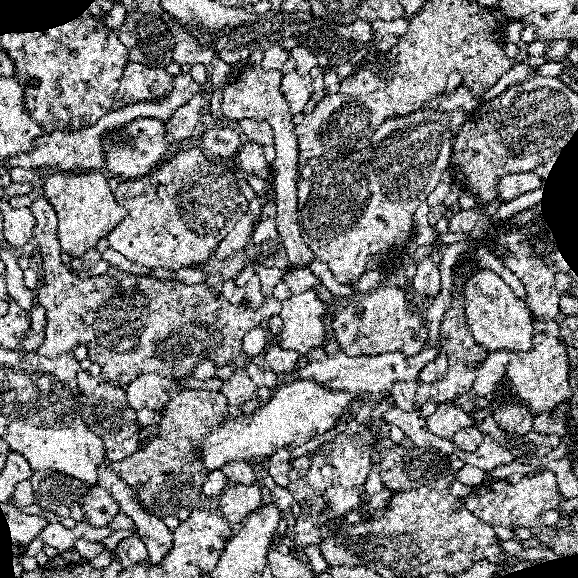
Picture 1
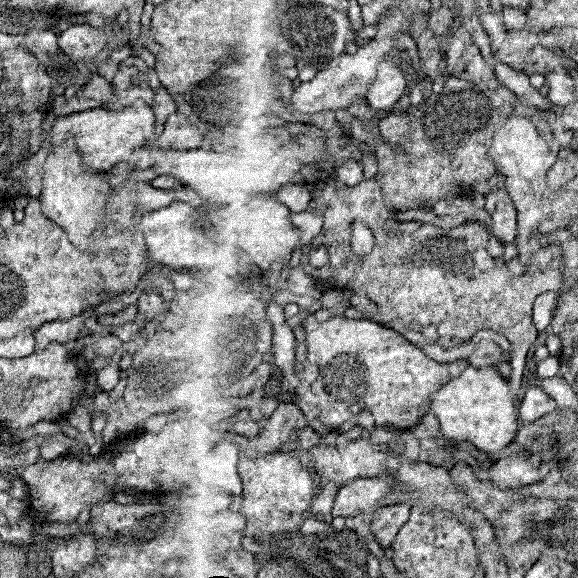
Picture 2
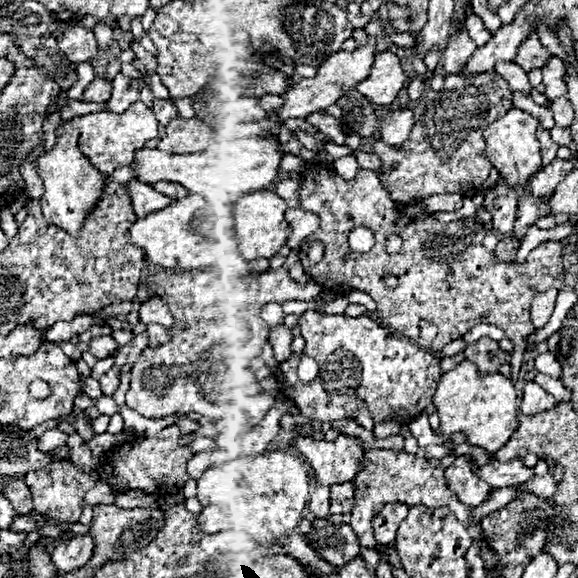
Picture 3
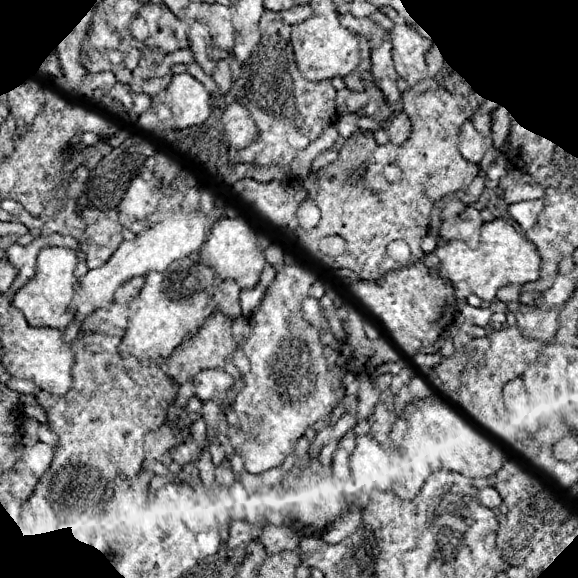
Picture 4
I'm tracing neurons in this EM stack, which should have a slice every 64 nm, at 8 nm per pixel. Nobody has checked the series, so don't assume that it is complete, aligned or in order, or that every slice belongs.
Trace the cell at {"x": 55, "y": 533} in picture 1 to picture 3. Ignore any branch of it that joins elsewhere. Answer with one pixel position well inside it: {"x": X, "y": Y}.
{"x": 552, "y": 71}

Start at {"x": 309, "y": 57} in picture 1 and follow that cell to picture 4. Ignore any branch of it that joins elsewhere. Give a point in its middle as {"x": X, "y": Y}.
{"x": 407, "y": 485}

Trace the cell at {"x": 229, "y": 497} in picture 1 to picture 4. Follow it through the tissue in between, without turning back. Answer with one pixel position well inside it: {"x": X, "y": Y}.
{"x": 184, "y": 96}

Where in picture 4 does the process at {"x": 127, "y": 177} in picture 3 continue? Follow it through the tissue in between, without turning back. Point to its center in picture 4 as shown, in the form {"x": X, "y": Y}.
{"x": 72, "y": 331}

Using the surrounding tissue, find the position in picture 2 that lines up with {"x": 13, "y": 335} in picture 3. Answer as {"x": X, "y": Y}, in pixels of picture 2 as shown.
{"x": 11, "y": 331}

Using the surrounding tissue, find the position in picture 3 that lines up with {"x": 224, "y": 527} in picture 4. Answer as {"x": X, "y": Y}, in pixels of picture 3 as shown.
{"x": 55, "y": 418}

